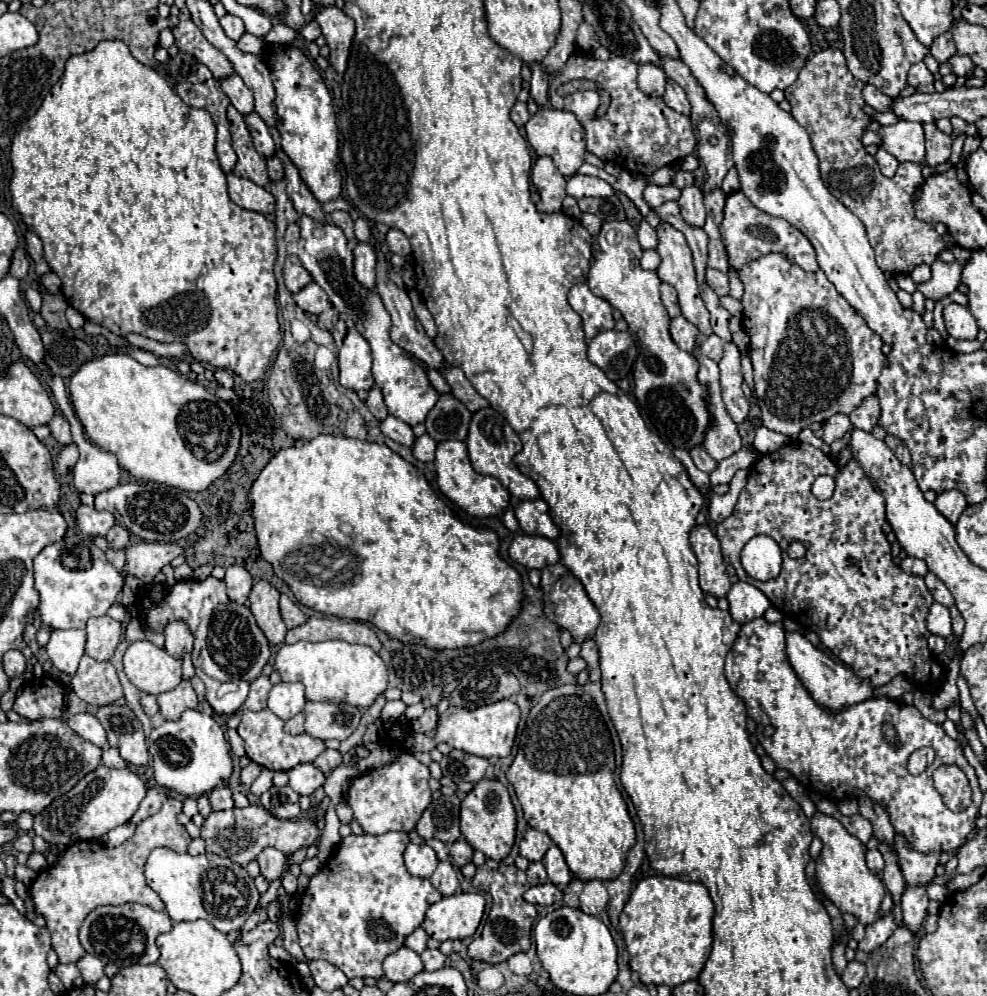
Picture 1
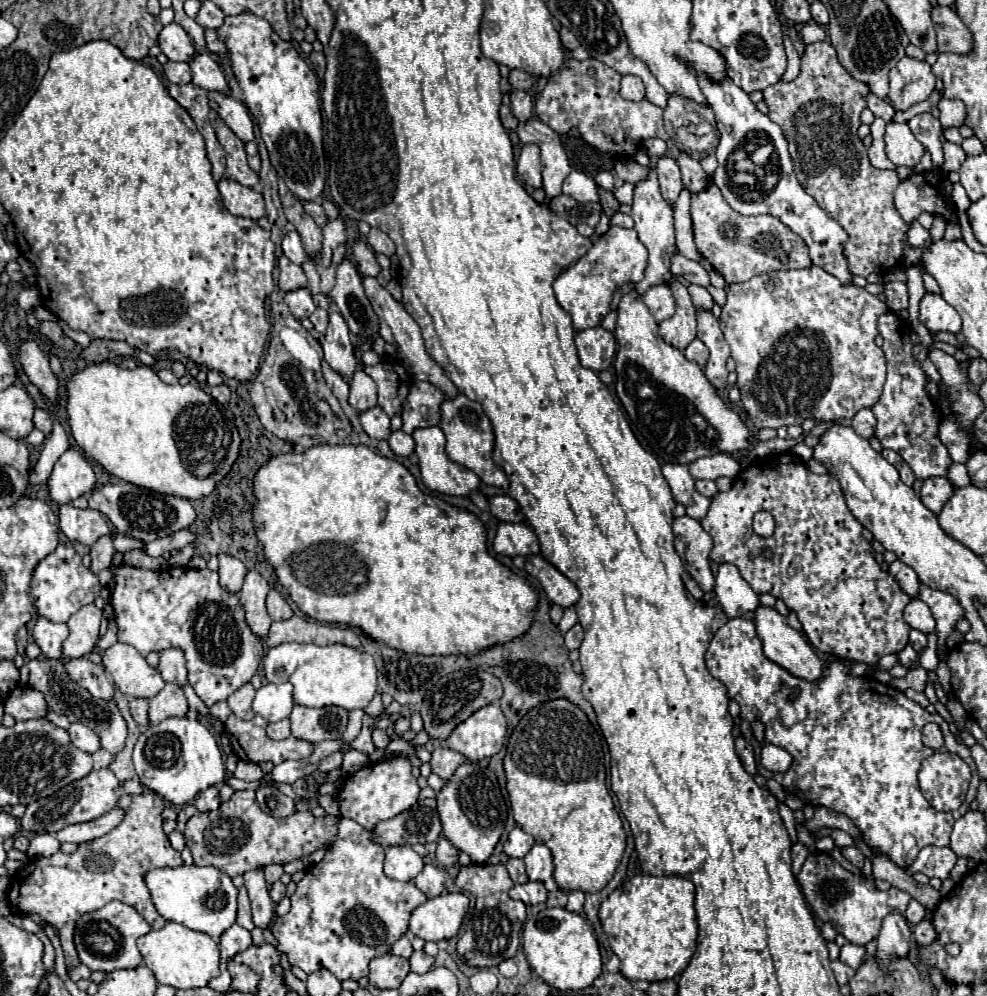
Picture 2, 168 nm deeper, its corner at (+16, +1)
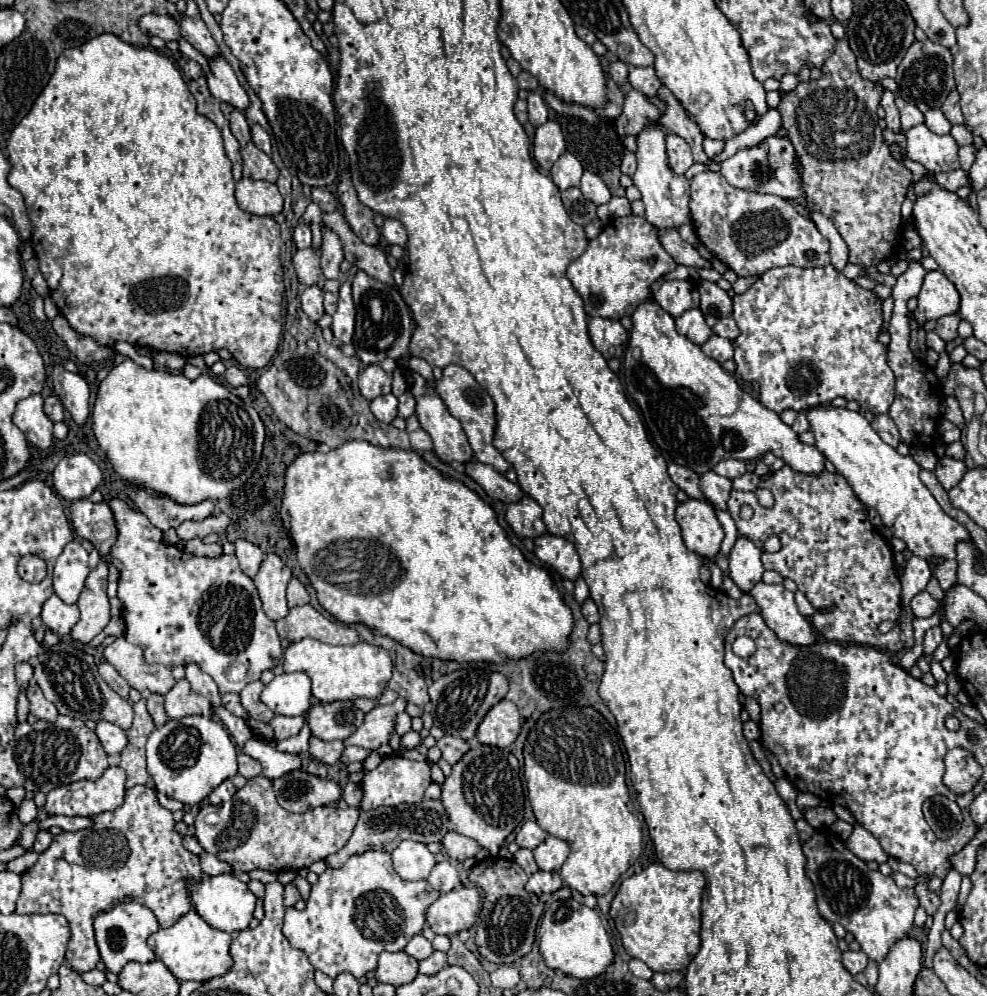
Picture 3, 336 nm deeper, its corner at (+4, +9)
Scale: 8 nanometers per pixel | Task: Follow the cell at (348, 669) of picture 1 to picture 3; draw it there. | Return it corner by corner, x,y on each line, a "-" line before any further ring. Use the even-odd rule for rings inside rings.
314,638
292,642
284,652
284,672
306,672
312,680
312,696
318,702
378,698
392,676
392,660
388,650
358,642
352,646
332,646

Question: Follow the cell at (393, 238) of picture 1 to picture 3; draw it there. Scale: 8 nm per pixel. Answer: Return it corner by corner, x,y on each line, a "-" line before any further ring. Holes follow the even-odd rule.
386,218
384,220
384,226
382,226
382,236
388,244
398,244
398,246
406,246
408,242
408,236
406,236
406,228
398,222
398,220
392,220
392,218

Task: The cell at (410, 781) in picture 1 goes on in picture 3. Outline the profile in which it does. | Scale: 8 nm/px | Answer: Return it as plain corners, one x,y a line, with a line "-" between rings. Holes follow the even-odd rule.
388,756
384,758
378,768
364,772
362,780
362,810
374,810
380,806
398,806
398,804
416,804
424,798
426,788
430,786
430,764
428,762
416,762
408,760
404,756

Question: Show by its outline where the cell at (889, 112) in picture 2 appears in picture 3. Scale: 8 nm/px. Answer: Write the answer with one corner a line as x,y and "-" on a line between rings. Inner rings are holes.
896,98
896,106
898,106
900,116
902,116
902,130
908,130
908,128
912,128
912,126
916,126
916,124
922,124
922,122
924,122
922,112
920,112
914,104
904,102
902,98

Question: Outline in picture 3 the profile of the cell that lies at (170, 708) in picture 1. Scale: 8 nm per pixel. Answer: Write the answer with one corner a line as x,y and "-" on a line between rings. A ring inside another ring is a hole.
182,678
174,684
174,688
170,688
170,692
164,694
164,708
168,718
184,718
190,715
210,716
213,712
212,706
208,699
200,694
196,694
188,680

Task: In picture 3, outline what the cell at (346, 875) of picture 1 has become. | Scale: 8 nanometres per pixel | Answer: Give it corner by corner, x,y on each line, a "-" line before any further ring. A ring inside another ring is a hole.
366,850
364,854
350,856
342,868
326,868
318,882
312,886
306,908
300,912
296,908
288,908
284,916
284,936
292,946
300,948
310,964
316,970
322,970
326,976
336,978
340,972
350,972
356,978
362,978
370,970
376,970
376,960
380,952
400,952
408,944
408,940
422,932
424,914
428,906
440,896
426,880
410,882
402,880
392,868
392,856
386,850

